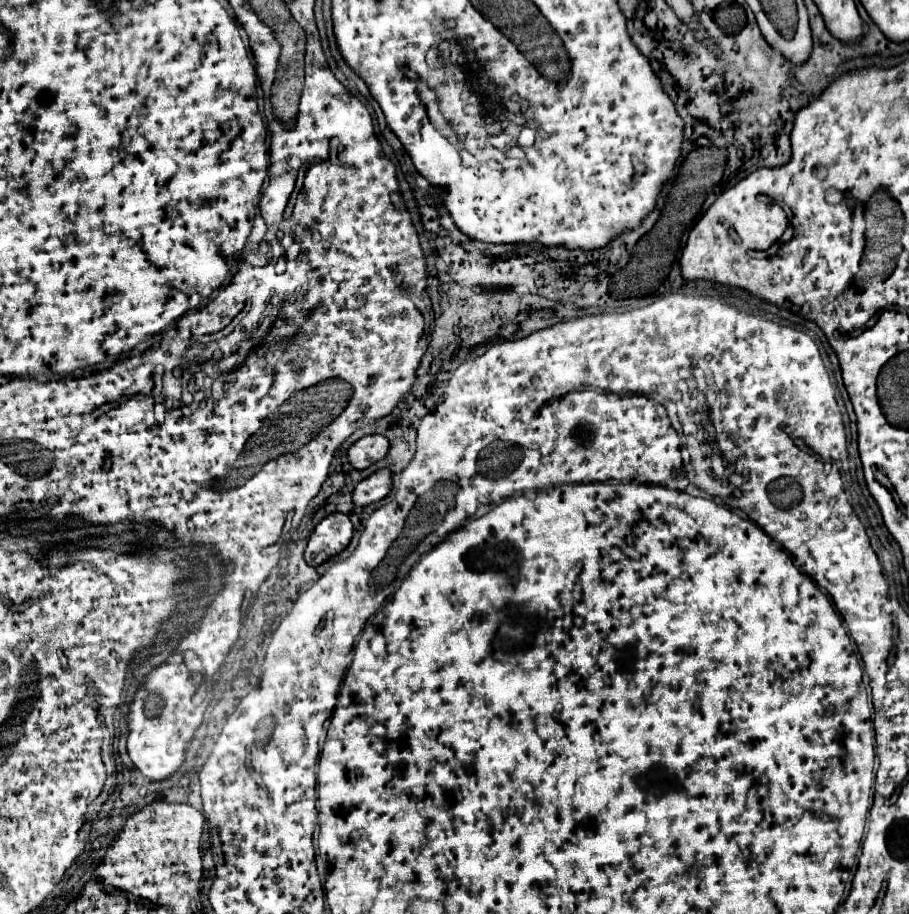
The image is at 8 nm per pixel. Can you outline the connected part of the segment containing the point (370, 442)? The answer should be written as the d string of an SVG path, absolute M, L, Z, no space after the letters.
M367 435L351 445L347 459L355 469L367 469L369 465L383 459L389 451L389 441L383 435Z

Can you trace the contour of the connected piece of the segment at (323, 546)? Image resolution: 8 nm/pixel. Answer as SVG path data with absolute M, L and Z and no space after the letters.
M331 513L327 515L311 533L307 549L305 549L305 561L311 567L319 567L321 563L329 561L337 553L341 553L353 537L353 523L343 513Z

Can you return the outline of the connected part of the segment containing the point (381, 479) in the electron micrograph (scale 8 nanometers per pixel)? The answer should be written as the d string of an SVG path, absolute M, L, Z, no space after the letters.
M379 469L373 475L369 475L367 479L363 479L355 491L353 491L353 503L355 505L369 505L375 501L381 501L383 497L389 495L391 491L391 471L389 469Z

